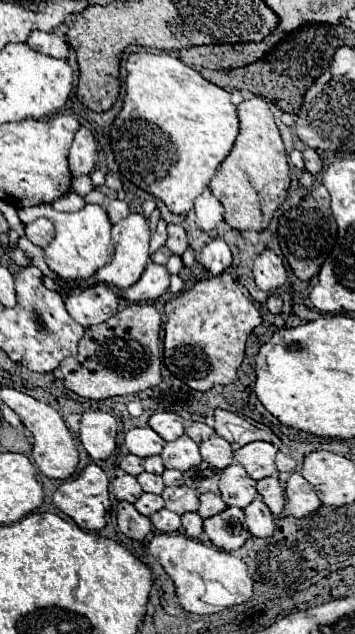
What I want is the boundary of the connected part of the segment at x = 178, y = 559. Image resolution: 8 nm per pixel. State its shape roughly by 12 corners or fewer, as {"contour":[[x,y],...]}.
{"contour":[[183,533],[149,551],[175,581],[185,611],[247,601],[253,581],[229,551]]}

